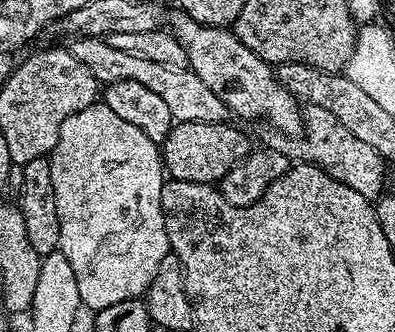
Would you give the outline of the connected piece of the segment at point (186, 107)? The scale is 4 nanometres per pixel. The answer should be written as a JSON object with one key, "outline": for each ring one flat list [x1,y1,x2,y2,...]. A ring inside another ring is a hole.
{"outline":[[80,37,73,45,71,52,79,57,86,67,96,77,97,82,121,81,122,79,134,79,134,83,142,83,142,87,150,87,154,95,162,98,162,103,170,107,170,115,173,122,177,121,218,121,227,122,230,110,198,75,188,69,171,69,162,63,154,63,150,59,142,59,138,55,130,55,130,51,118,51,118,47,110,47,107,40,98,37]]}

